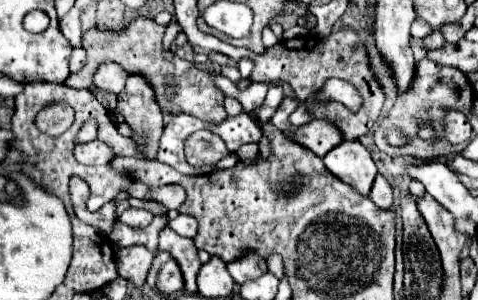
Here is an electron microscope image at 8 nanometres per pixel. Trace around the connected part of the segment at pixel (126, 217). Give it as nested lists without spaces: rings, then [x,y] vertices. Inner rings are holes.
[[[130,207],[129,210],[125,210],[125,212],[119,216],[119,220],[121,220],[123,224],[133,226],[133,228],[145,228],[147,224],[151,224],[153,214],[147,212],[147,210],[143,210],[143,208]]]

